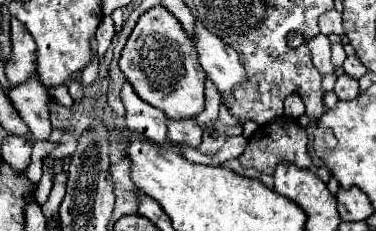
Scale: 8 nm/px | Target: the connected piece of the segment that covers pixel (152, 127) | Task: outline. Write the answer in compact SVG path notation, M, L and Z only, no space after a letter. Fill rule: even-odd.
M129 82L123 84L121 100L127 110L127 116L125 116L127 128L133 134L139 134L153 144L163 144L167 140L167 130L165 130L167 116L163 110L141 100Z

